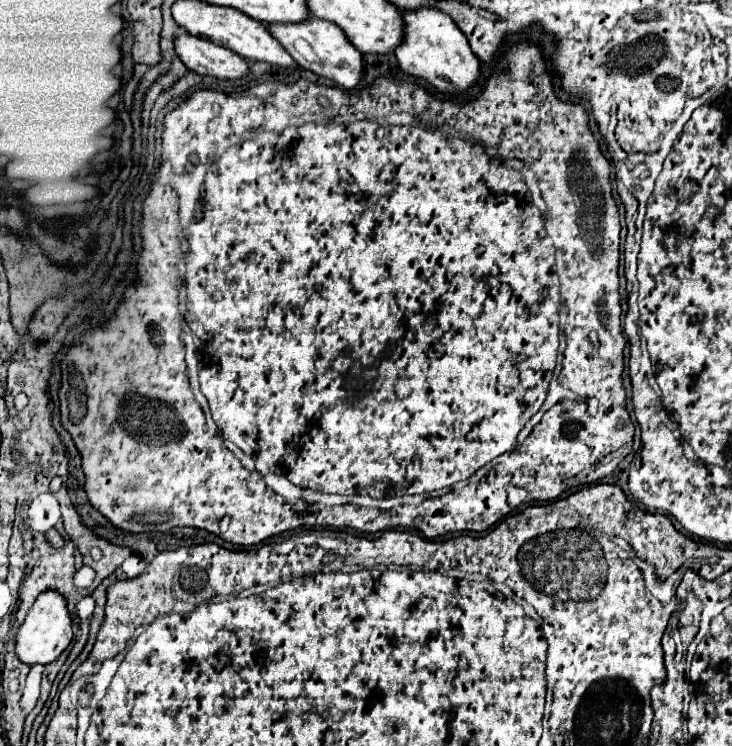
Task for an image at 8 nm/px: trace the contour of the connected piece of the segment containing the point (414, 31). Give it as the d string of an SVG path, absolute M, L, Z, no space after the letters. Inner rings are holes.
M422 7L418 11L404 11L406 37L404 43L394 51L400 69L406 75L428 81L440 93L460 91L468 93L480 79L480 59L472 53L468 39L456 23L446 15L438 13L434 7Z

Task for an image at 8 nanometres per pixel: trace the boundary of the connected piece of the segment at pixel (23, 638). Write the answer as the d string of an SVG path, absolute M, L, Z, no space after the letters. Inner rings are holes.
M46 589L38 595L36 603L32 605L32 609L26 615L26 621L18 629L16 653L18 653L20 661L24 661L28 665L36 665L36 663L46 665L46 663L54 661L70 645L70 641L74 637L72 633L74 633L74 617L68 611L66 597L56 589Z

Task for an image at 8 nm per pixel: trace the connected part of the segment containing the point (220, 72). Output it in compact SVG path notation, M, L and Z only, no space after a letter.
M176 35L174 47L182 63L198 75L240 79L250 73L248 61L244 57L238 57L238 53L232 53L230 49L214 45L208 39L194 35Z

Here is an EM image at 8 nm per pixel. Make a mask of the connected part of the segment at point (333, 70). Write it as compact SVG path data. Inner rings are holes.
M312 17L304 23L270 25L270 33L282 43L282 47L294 57L300 67L310 69L320 77L326 77L344 89L356 89L366 75L364 55L356 51L356 47L344 37L344 31L338 29L332 21Z

